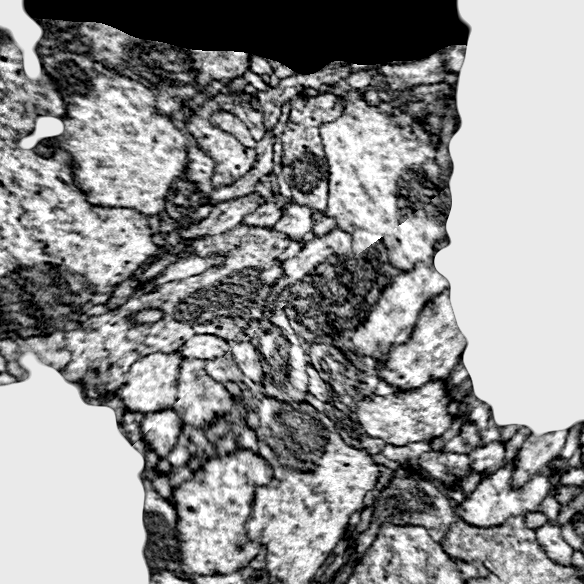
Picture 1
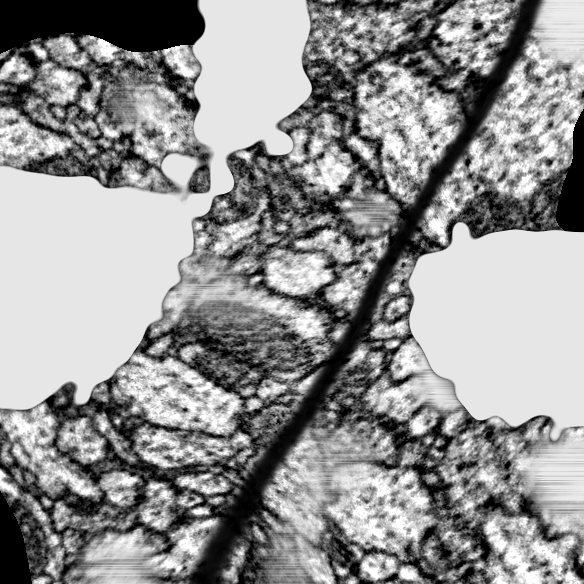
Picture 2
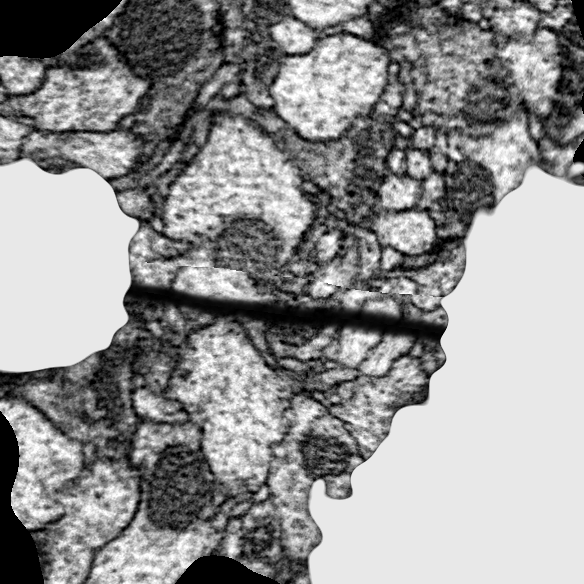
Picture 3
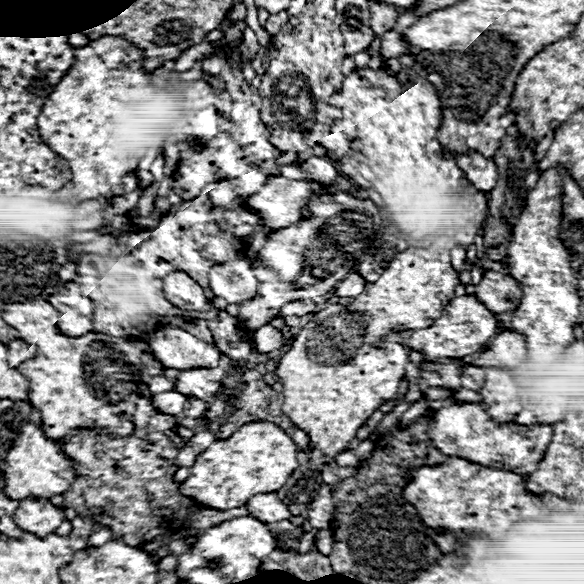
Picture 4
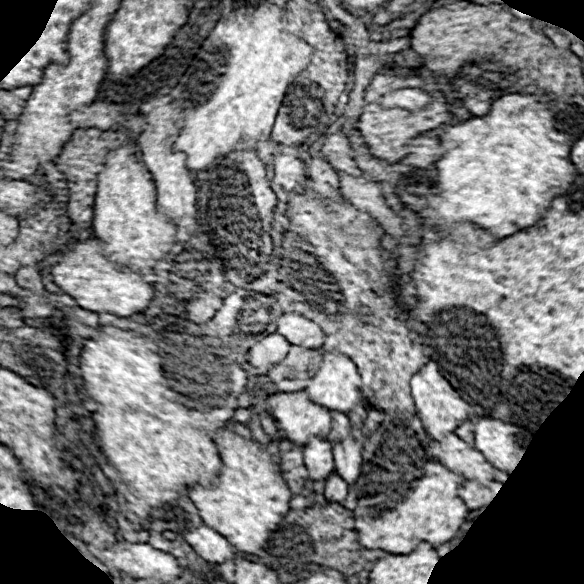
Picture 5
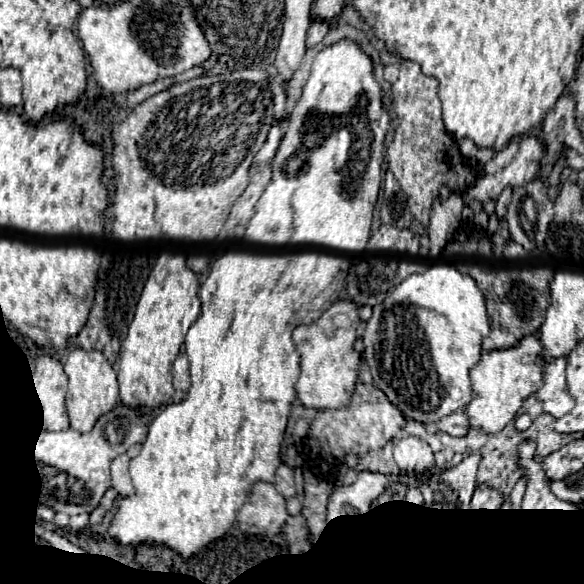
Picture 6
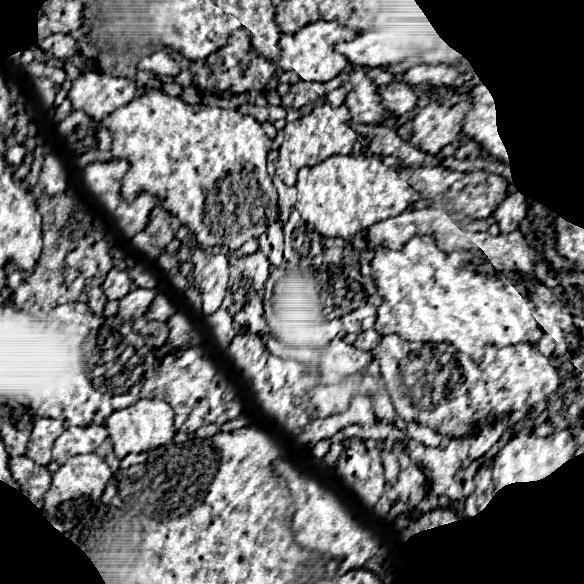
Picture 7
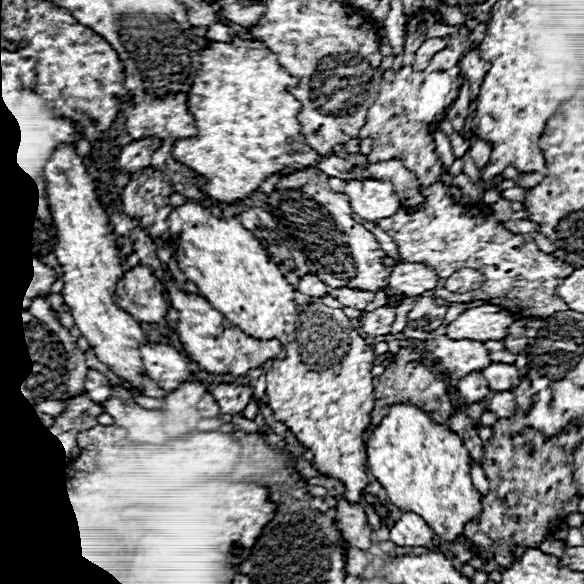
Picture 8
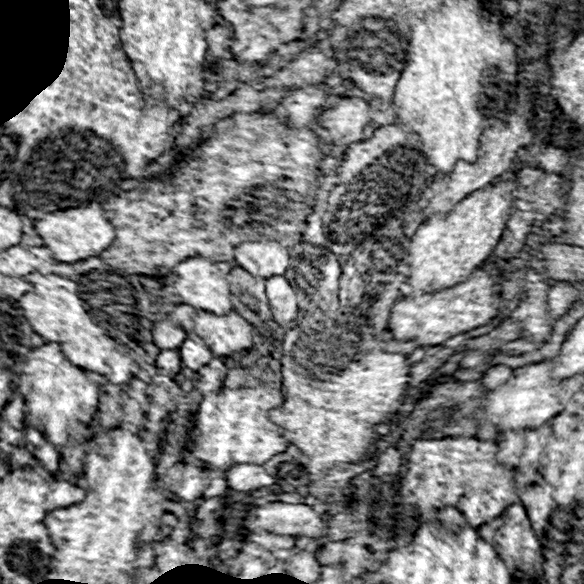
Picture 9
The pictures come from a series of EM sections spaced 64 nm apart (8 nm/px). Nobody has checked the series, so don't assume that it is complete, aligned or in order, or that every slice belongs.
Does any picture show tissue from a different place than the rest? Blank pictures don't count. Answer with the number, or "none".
6

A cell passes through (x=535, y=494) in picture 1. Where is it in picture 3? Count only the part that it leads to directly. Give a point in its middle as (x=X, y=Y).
(x=102, y=155)

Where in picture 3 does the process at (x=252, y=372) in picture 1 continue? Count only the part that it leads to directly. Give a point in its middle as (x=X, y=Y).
(x=328, y=245)

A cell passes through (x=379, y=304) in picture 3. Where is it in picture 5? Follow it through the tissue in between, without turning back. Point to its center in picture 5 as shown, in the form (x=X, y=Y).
(x=305, y=332)

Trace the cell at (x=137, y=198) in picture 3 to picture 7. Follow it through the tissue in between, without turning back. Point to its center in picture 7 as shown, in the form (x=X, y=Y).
(x=302, y=92)

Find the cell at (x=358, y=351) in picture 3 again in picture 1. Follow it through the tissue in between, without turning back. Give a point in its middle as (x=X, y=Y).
(x=297, y=222)

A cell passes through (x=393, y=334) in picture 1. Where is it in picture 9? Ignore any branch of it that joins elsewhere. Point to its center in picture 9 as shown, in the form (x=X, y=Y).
(x=498, y=146)

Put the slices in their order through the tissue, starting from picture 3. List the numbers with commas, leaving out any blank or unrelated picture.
3, 4, 8, 2, 7, 9, 5, 1

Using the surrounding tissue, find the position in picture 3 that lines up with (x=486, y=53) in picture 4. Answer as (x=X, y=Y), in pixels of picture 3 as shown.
(x=171, y=512)

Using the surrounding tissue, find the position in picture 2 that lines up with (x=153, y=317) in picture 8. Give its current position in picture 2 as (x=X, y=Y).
(x=102, y=454)

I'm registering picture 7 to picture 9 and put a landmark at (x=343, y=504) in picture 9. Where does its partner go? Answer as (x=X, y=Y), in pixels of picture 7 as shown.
(x=85, y=62)

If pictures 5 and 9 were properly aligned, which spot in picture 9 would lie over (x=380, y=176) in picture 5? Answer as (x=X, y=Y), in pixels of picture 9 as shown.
(x=243, y=76)

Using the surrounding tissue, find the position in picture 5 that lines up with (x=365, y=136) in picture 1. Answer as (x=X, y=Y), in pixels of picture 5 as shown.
(x=273, y=36)

